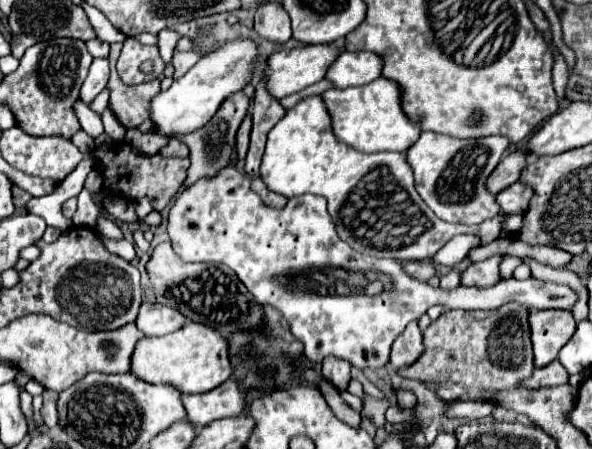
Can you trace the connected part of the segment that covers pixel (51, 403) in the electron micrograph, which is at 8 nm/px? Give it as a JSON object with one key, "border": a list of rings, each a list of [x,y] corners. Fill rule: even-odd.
{"border":[[[45,390],[43,392],[43,420],[45,420],[45,426],[55,426],[57,424],[57,398],[59,398],[59,392],[53,392],[53,390]]]}

